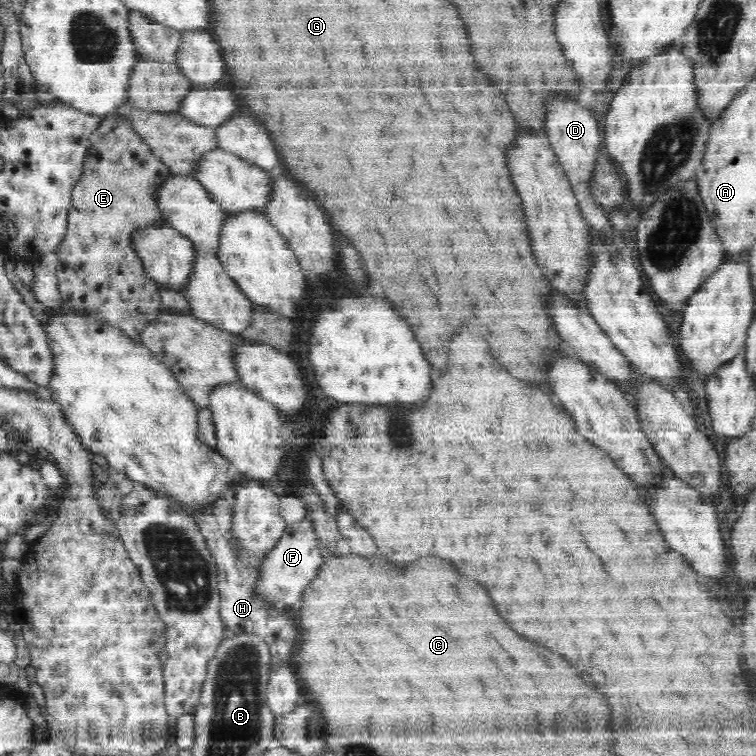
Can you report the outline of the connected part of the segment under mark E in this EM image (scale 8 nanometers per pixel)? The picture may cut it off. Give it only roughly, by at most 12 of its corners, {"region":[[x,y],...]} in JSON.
{"region":[[134,116],[102,119],[56,279],[134,342],[163,312],[133,238],[167,225],[173,171]]}

